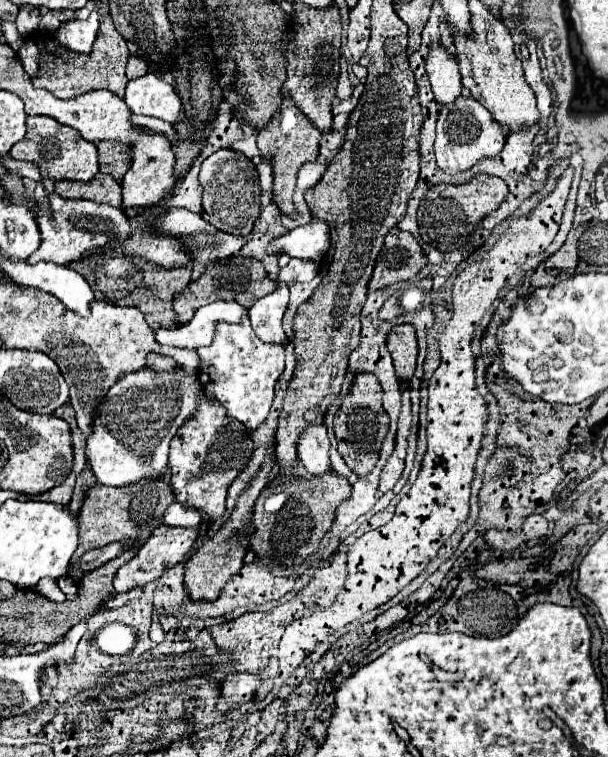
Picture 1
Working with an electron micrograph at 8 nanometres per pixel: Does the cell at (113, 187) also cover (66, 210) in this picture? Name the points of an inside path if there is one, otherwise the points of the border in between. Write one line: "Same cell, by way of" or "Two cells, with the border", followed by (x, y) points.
Two cells, with the border (52, 190), (58, 196), (63, 197), (63, 199), (87, 200), (92, 201), (93, 203), (98, 203), (99, 205), (105, 204), (111, 207), (122, 208)

